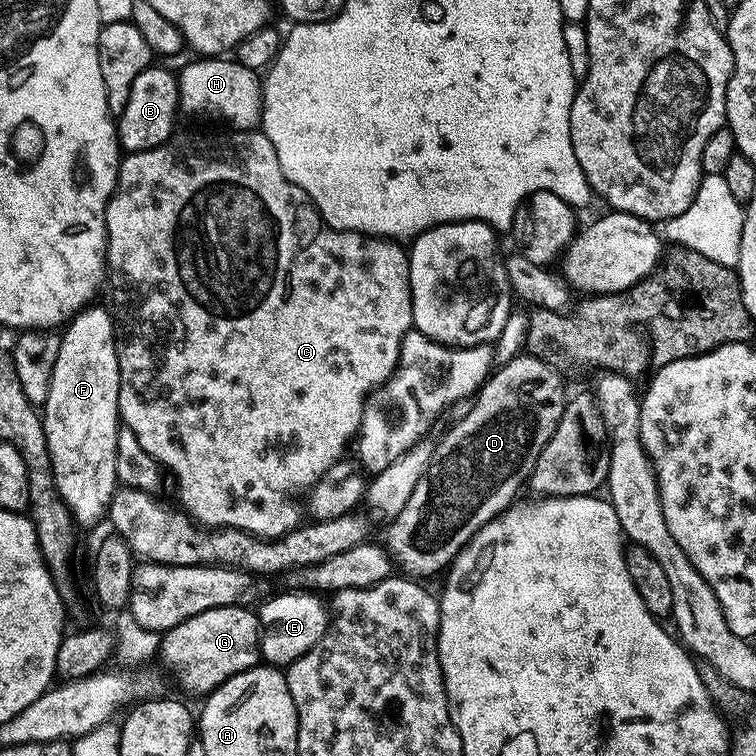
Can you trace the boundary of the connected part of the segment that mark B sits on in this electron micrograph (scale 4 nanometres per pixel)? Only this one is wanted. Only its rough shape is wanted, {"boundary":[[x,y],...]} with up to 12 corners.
{"boundary":[[175,71],[134,78],[118,118],[125,153],[173,139],[180,108]]}

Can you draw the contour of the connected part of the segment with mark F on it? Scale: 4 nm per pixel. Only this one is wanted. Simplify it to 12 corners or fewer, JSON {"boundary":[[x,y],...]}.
{"boundary":[[83,308],[60,336],[42,405],[60,498],[103,521],[120,371],[113,313]]}

